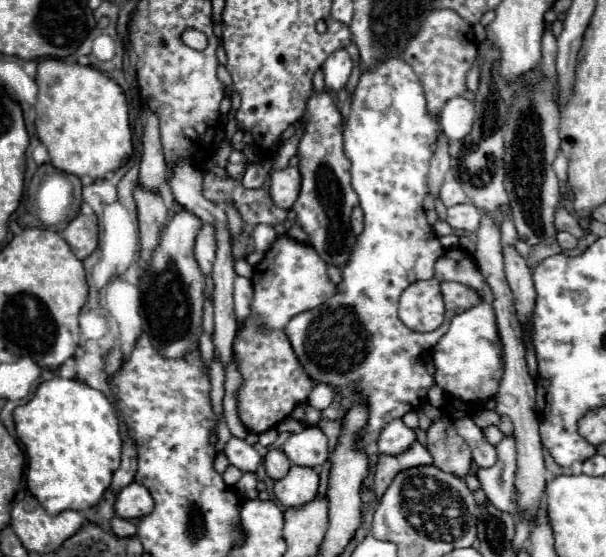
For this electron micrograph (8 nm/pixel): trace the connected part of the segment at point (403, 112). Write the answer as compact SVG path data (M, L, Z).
M388 58L382 64L376 64L374 70L362 74L344 128L344 154L352 162L352 188L358 194L360 208L364 212L364 232L358 236L356 248L346 268L342 268L344 280L338 284L338 294L326 300L322 306L294 316L286 326L286 334L292 342L292 348L308 376L316 382L338 386L344 394L344 410L348 410L352 404L352 390L364 390L370 416L362 436L384 428L388 422L402 418L406 412L418 410L426 402L424 398L430 386L434 384L434 378L424 368L424 354L446 334L454 314L478 304L478 294L472 288L454 282L444 282L442 294L446 302L446 318L438 330L426 334L414 332L406 328L398 318L400 294L418 280L430 280L434 274L436 260L444 254L444 248L440 246L434 230L426 222L426 214L422 208L422 200L428 194L426 174L430 158L434 154L432 148L440 134L442 126L438 118L434 118L426 108L422 84L404 60Z

